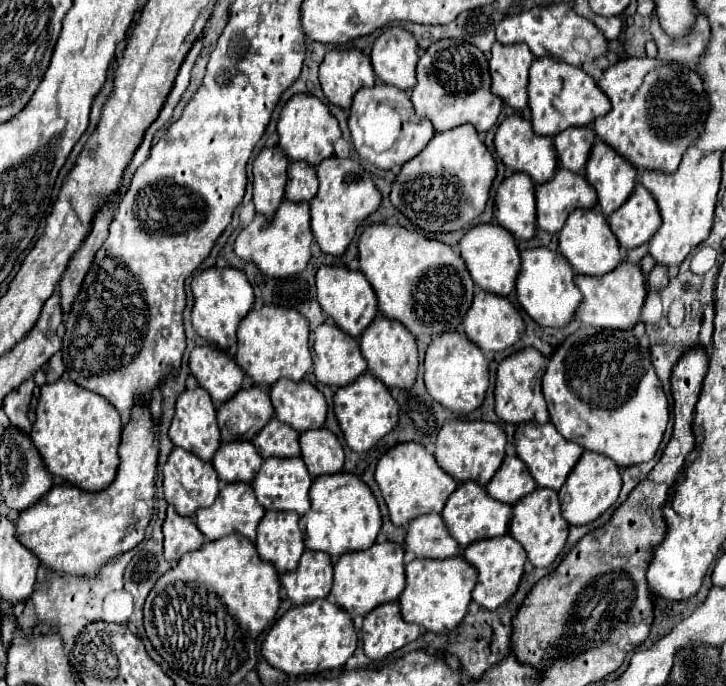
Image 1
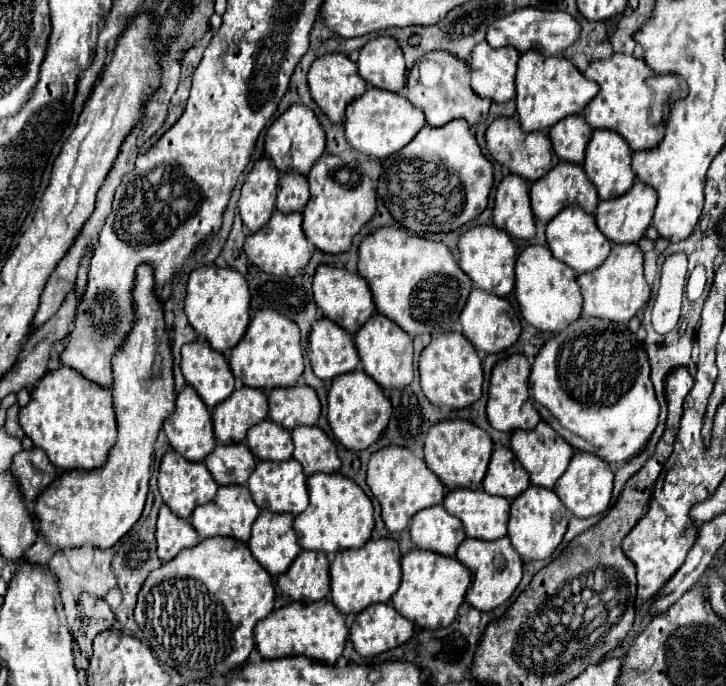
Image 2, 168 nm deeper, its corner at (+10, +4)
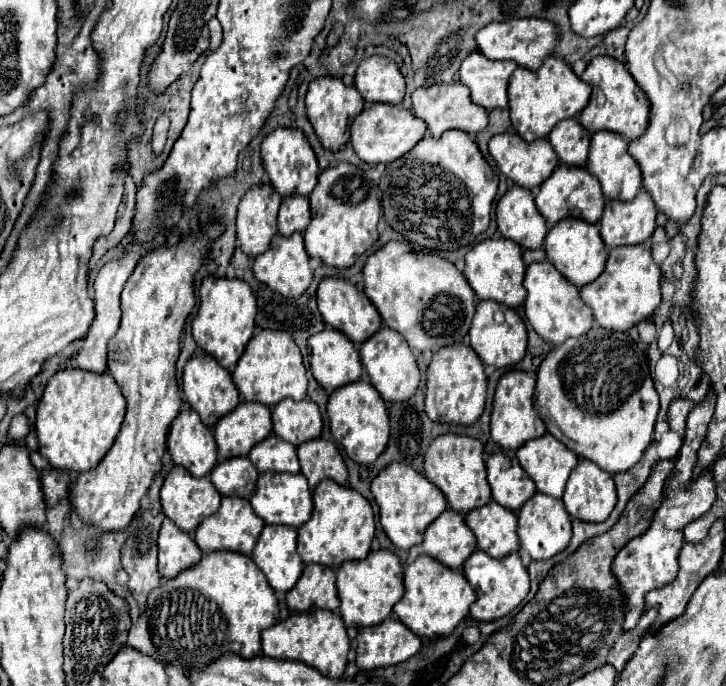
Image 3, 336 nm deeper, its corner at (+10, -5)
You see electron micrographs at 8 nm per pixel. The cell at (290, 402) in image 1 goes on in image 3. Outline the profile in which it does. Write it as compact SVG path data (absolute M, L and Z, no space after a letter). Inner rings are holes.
M289 398L281 400L273 408L271 416L273 416L273 432L285 442L291 442L293 446L317 438L323 428L319 406L309 398L303 398L299 402Z

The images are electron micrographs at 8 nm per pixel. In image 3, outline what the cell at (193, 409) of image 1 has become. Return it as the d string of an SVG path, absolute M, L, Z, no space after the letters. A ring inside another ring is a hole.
M183 410L173 420L173 424L169 428L169 436L167 436L167 450L175 464L187 468L197 478L207 476L213 470L213 466L217 464L217 444L215 444L213 432L209 426L205 426L201 422L197 412L193 412L193 410Z

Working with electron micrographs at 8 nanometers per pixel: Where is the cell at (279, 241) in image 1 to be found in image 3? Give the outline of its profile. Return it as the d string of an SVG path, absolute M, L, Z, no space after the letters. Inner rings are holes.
M295 232L293 236L275 234L269 250L263 252L261 256L253 258L253 274L259 282L267 284L273 292L279 292L287 298L301 296L309 288L311 278L313 278L313 272L309 268L309 256L303 248L303 236L299 232Z

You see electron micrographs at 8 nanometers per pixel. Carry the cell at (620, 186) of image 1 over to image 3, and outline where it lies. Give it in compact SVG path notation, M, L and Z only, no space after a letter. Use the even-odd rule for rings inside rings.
M595 132L591 136L587 172L599 180L607 200L633 200L633 196L637 196L637 192L641 190L641 170L629 156L625 138L617 136L615 132Z

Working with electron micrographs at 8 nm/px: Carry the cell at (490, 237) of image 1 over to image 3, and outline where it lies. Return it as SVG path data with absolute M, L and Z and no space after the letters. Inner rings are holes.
M489 238L479 244L475 244L467 254L465 254L465 278L477 298L481 300L495 300L499 304L505 304L509 308L515 308L523 304L527 292L523 288L523 276L525 276L525 264L521 258L521 246L515 244L513 240L507 238Z

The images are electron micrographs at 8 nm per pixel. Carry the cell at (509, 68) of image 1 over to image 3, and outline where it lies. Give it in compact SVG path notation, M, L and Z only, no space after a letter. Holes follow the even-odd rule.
M473 52L463 60L459 78L471 90L475 104L487 110L507 108L507 84L515 68L513 60L489 60L481 52Z

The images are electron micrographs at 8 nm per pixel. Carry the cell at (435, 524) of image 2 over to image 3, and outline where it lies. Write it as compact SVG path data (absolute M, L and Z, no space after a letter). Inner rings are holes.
M447 508L423 534L421 548L449 568L461 568L465 558L475 550L475 536L465 526L463 514Z

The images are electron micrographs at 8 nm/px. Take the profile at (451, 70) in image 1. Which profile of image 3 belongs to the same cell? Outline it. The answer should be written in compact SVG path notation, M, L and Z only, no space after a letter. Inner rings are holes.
M461 82L433 84L429 88L417 88L411 94L411 100L413 100L413 114L427 124L433 138L439 138L443 132L453 130L453 128L465 130L469 134L477 134L487 126L489 112L485 108L481 108L479 104L473 104L471 96L469 96L469 88L465 88L465 84L461 84Z

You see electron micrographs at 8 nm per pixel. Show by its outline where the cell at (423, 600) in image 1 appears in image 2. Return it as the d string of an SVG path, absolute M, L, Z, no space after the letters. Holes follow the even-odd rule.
M411 549L407 555L403 555L401 571L403 581L391 599L393 607L423 629L449 627L449 623L453 623L453 619L457 617L459 605L465 599L465 591L471 583L471 571L455 557L437 555L423 549Z

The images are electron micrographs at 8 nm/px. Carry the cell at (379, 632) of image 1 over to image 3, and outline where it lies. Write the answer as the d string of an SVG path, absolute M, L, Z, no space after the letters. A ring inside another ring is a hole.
M389 616L381 624L365 626L357 634L357 666L373 670L399 664L421 648L419 636L409 632L405 624Z

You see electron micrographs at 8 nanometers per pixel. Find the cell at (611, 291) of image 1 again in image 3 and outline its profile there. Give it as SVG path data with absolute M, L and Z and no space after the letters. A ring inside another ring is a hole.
M649 244L619 246L611 250L607 266L601 272L601 276L581 288L581 298L593 310L593 318L599 326L625 332L631 326L647 320L659 306L661 302L659 280L661 280L661 270L653 264Z

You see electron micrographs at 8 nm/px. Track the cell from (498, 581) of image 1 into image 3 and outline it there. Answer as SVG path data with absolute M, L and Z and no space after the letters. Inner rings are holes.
M477 550L463 564L463 574L477 594L477 600L471 606L471 616L475 620L489 622L489 620L497 620L497 618L507 616L515 606L519 606L519 602L529 592L529 574L527 574L525 566L521 564L521 558L517 552L513 552L505 558L491 558L489 554Z

